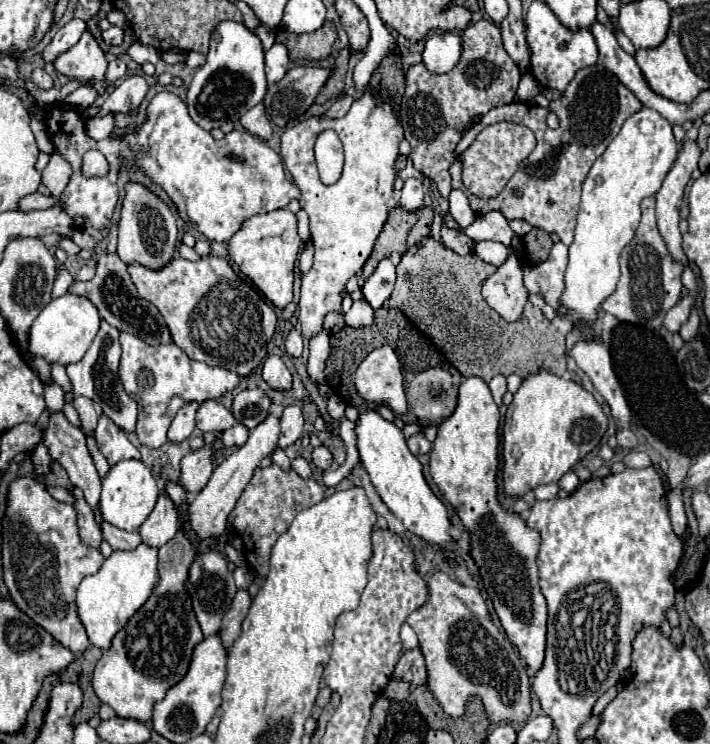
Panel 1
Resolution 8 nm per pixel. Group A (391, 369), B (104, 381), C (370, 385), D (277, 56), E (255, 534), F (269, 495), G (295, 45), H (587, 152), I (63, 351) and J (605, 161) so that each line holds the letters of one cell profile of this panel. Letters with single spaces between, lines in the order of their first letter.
A C
B
D
E F
G
H
I
J

